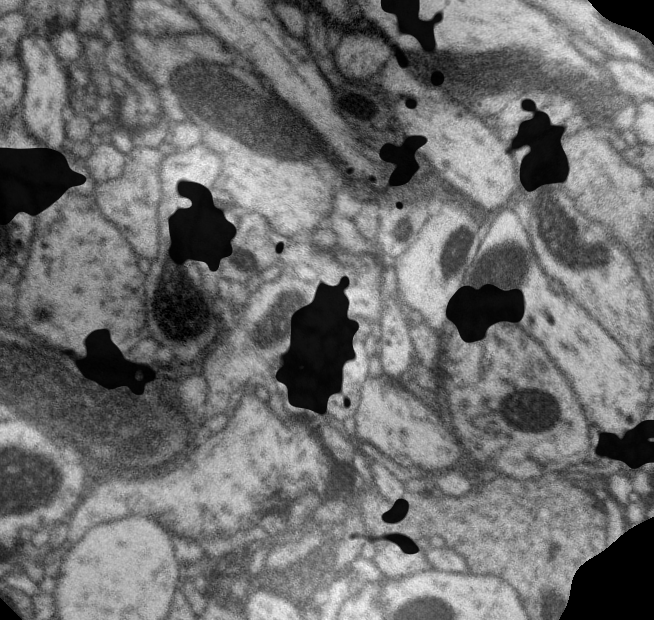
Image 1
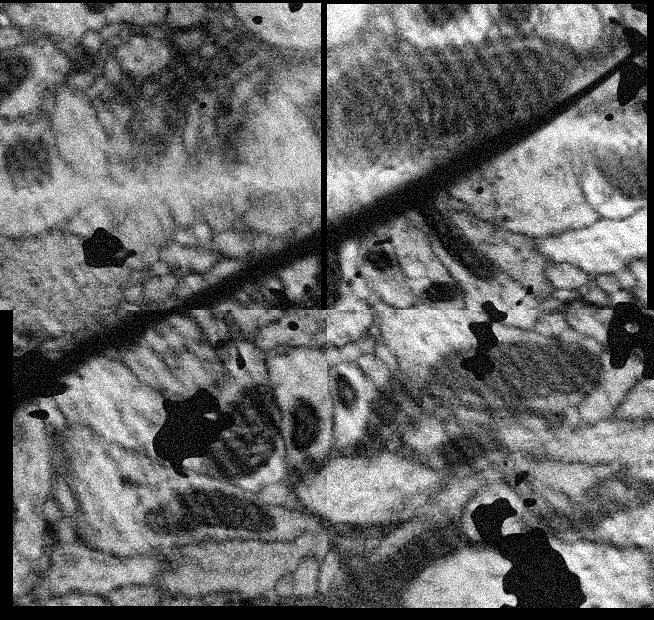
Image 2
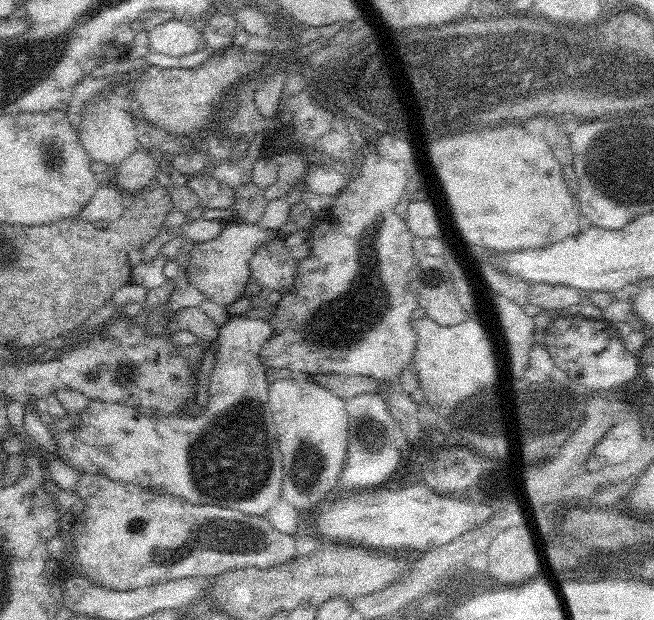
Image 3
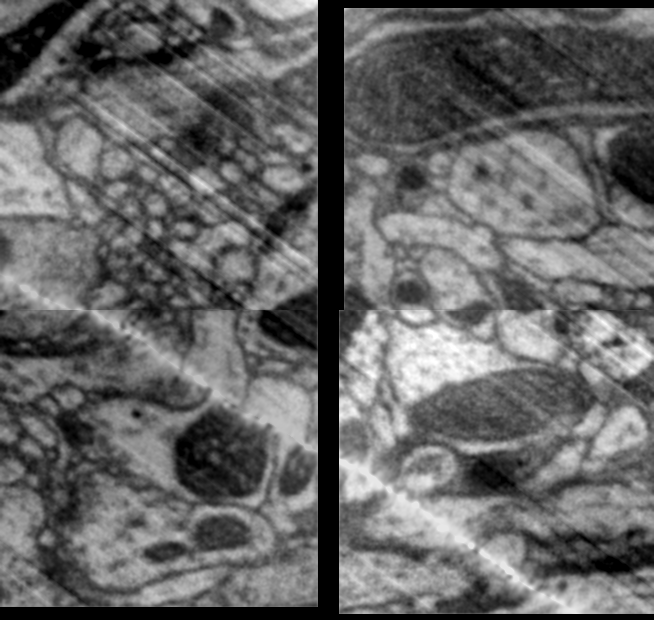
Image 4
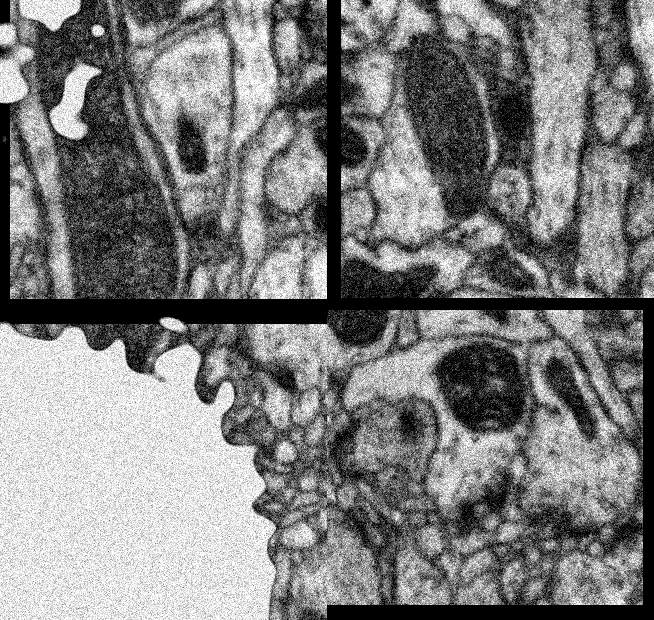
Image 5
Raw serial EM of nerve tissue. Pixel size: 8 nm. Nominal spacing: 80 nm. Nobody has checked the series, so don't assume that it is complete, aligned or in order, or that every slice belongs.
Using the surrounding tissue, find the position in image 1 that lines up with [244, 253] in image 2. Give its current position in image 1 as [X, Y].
[341, 438]

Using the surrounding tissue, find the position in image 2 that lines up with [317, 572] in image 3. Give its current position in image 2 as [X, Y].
[315, 545]

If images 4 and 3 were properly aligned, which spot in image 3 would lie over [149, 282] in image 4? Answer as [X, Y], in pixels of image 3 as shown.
[177, 285]

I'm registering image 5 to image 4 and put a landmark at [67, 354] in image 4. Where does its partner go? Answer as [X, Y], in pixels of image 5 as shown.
[391, 553]

